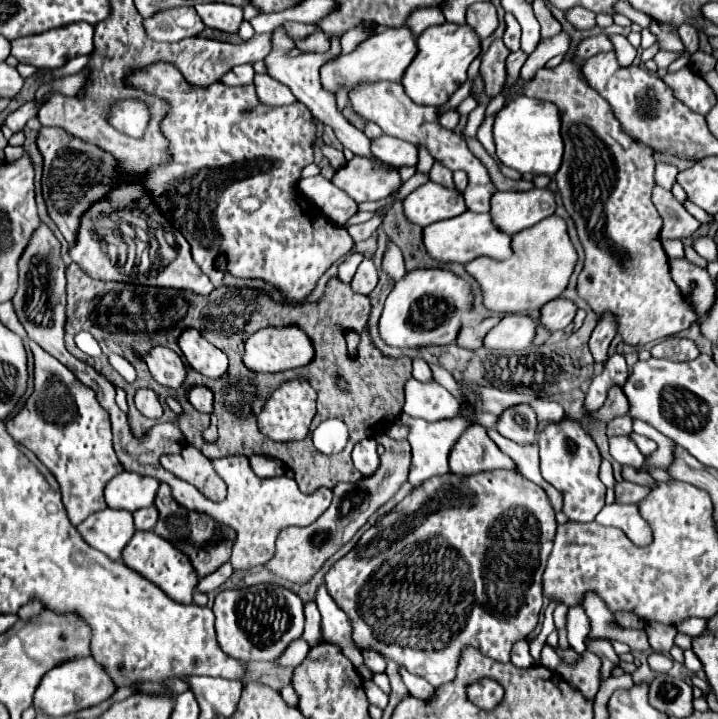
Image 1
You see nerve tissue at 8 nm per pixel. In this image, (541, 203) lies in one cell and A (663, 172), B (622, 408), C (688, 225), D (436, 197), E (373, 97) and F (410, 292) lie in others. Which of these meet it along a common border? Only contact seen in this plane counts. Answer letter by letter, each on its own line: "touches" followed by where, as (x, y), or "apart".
A: apart
B: apart
C: apart
D: apart
E: touches (489, 201)
F: apart

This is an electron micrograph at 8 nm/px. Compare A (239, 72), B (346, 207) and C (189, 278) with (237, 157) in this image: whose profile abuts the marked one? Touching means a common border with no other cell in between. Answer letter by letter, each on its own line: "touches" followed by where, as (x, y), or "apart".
A: touches (235, 85)
B: touches (315, 206)
C: touches (191, 254)

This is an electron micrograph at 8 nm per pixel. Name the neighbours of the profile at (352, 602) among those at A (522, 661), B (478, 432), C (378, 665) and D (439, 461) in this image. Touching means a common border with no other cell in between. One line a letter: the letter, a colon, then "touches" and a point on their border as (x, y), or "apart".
A: touches (512, 646)
B: touches (483, 471)
C: touches (370, 648)
D: touches (430, 478)

